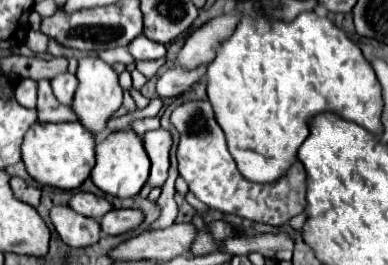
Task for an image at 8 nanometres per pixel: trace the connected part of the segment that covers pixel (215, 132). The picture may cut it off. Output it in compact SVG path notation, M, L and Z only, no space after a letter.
M186 101L172 113L172 123L180 133L178 145L178 171L186 179L190 191L212 209L222 213L232 213L244 217L254 223L268 223L268 225L284 225L292 217L300 215L306 207L306 171L300 161L296 161L288 173L268 185L268 183L252 183L246 181L228 151L224 131L214 119L212 105L208 101Z

